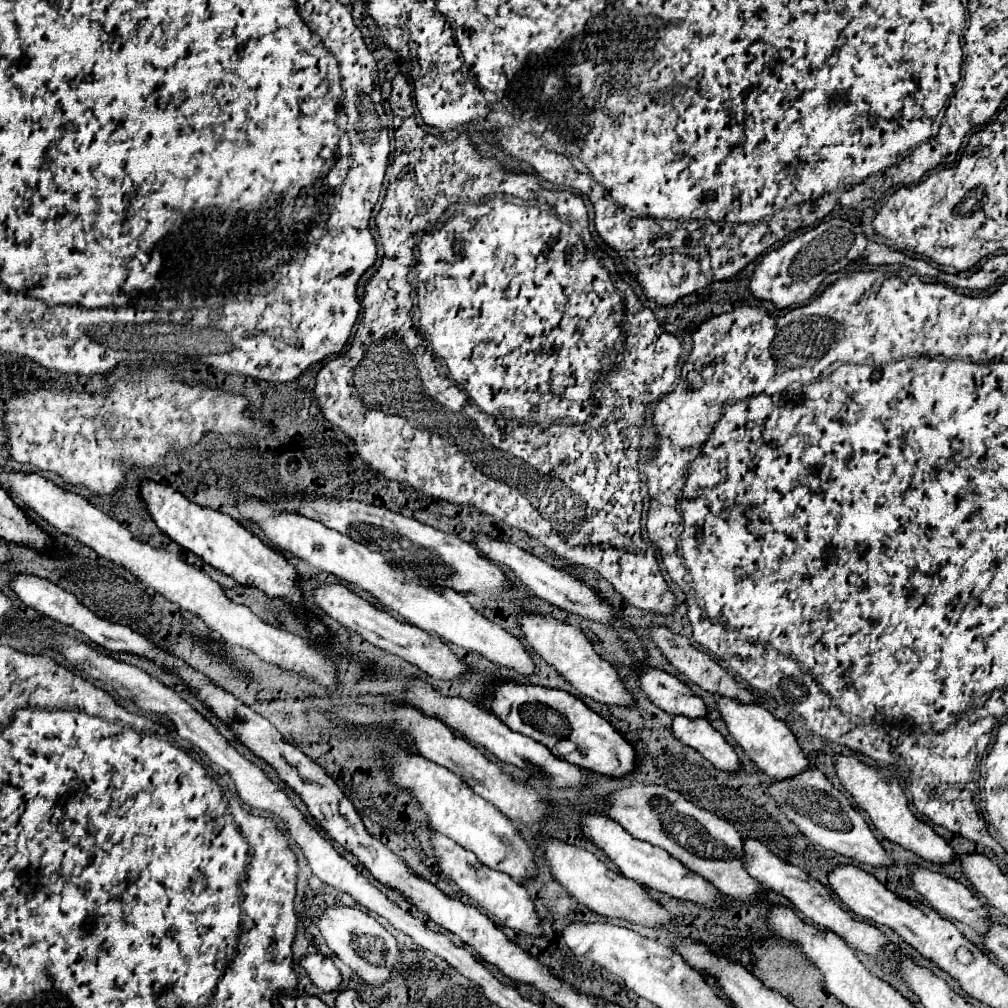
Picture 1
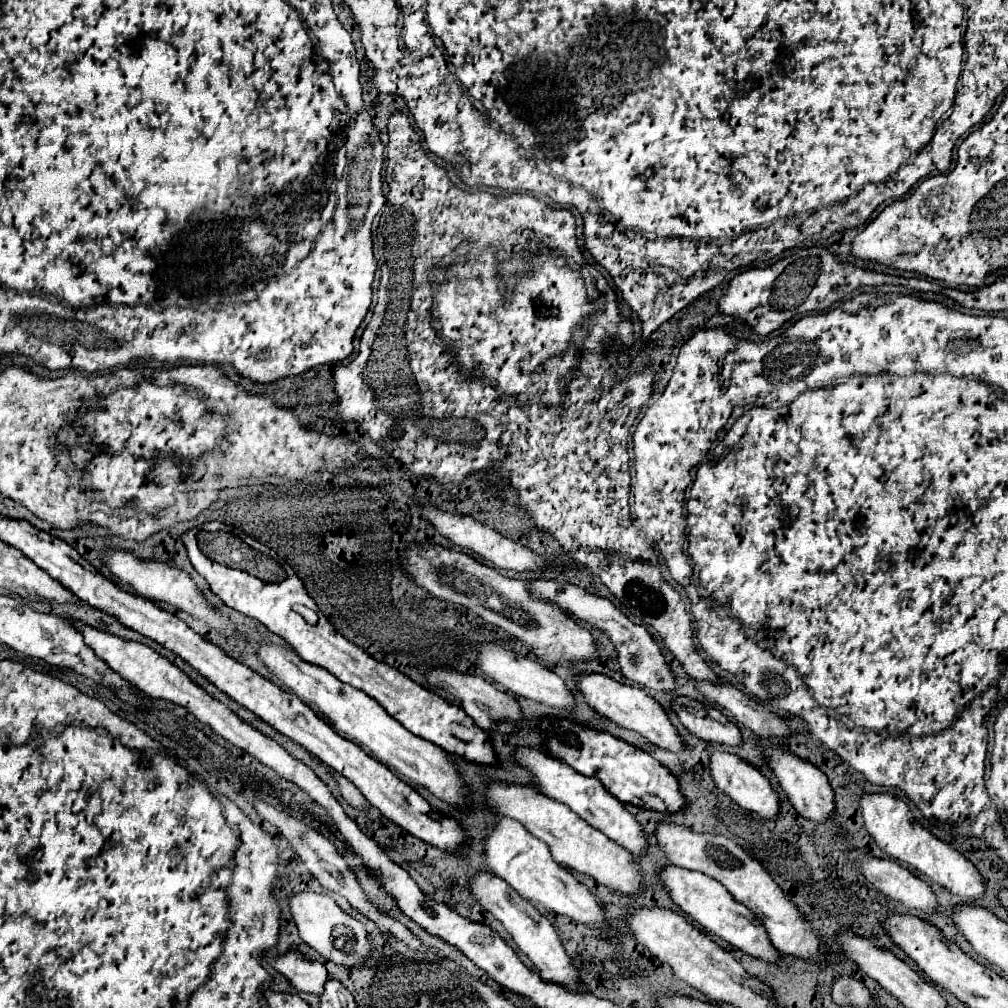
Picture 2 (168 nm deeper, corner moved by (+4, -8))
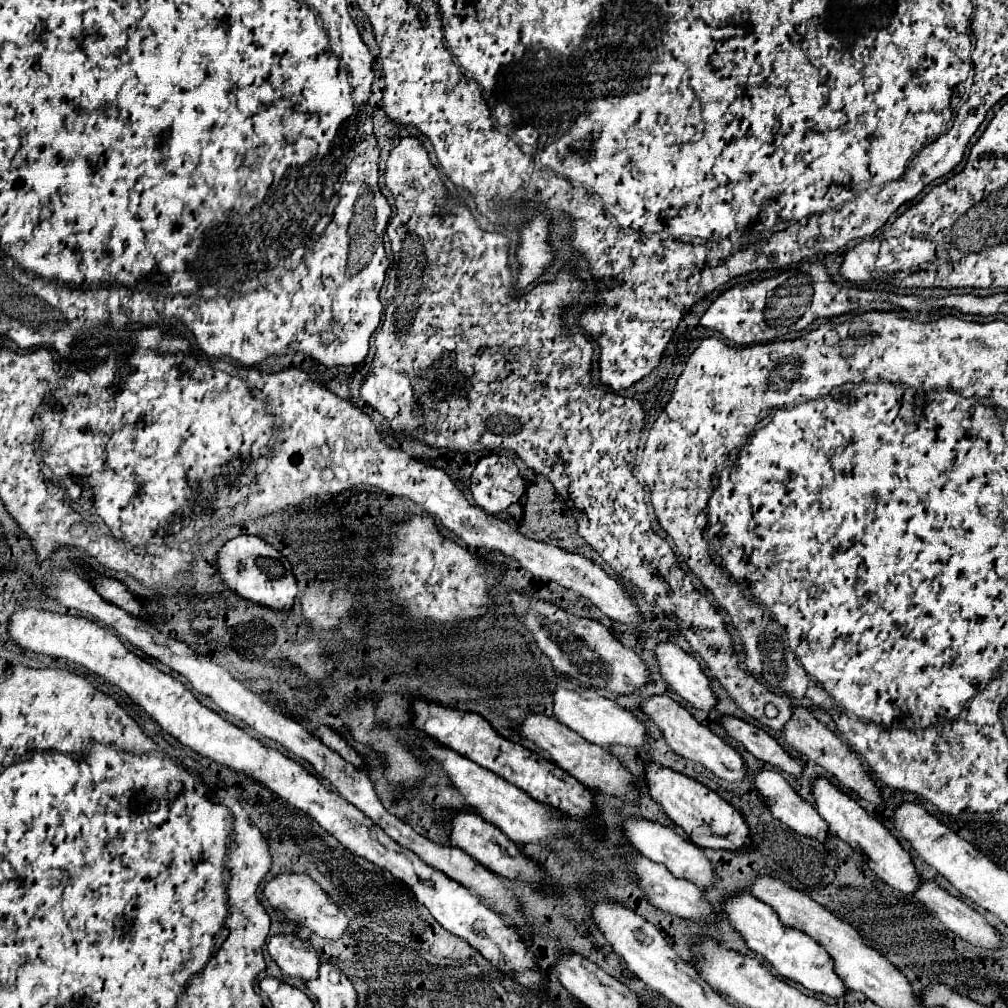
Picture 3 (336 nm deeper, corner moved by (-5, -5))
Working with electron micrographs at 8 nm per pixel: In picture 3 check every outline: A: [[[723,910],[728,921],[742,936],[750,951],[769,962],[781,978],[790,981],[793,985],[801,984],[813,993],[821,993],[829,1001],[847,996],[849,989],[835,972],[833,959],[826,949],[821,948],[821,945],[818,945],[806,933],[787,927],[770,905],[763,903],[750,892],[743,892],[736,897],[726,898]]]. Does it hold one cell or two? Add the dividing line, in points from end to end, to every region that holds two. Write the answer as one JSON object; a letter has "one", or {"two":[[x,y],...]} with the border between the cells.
{"A":"one"}

